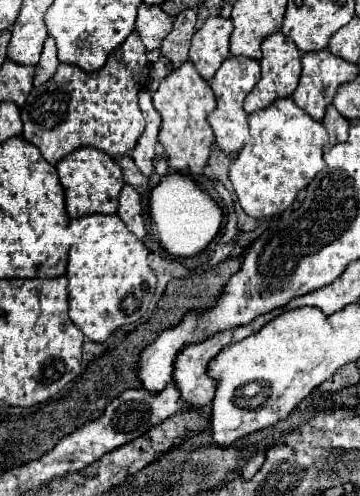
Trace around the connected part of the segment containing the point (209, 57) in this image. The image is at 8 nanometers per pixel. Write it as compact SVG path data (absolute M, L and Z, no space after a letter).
M208 17L204 25L194 33L190 45L190 61L206 81L210 81L220 69L222 61L230 57L230 33L232 21L222 17Z

